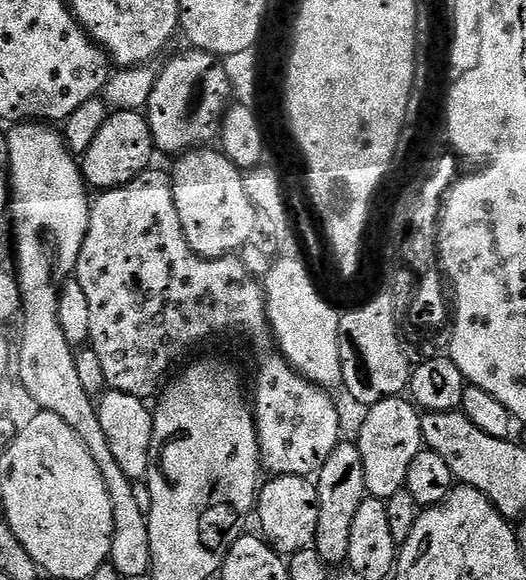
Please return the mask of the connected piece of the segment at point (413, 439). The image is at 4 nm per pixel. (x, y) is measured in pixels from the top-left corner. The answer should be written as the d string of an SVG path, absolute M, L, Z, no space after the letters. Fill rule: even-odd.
M404 396L388 397L364 410L361 430L355 436L355 442L363 459L363 472L368 496L378 497L386 502L395 491L405 488L407 471L415 455L423 448L421 439L422 414L412 400Z

